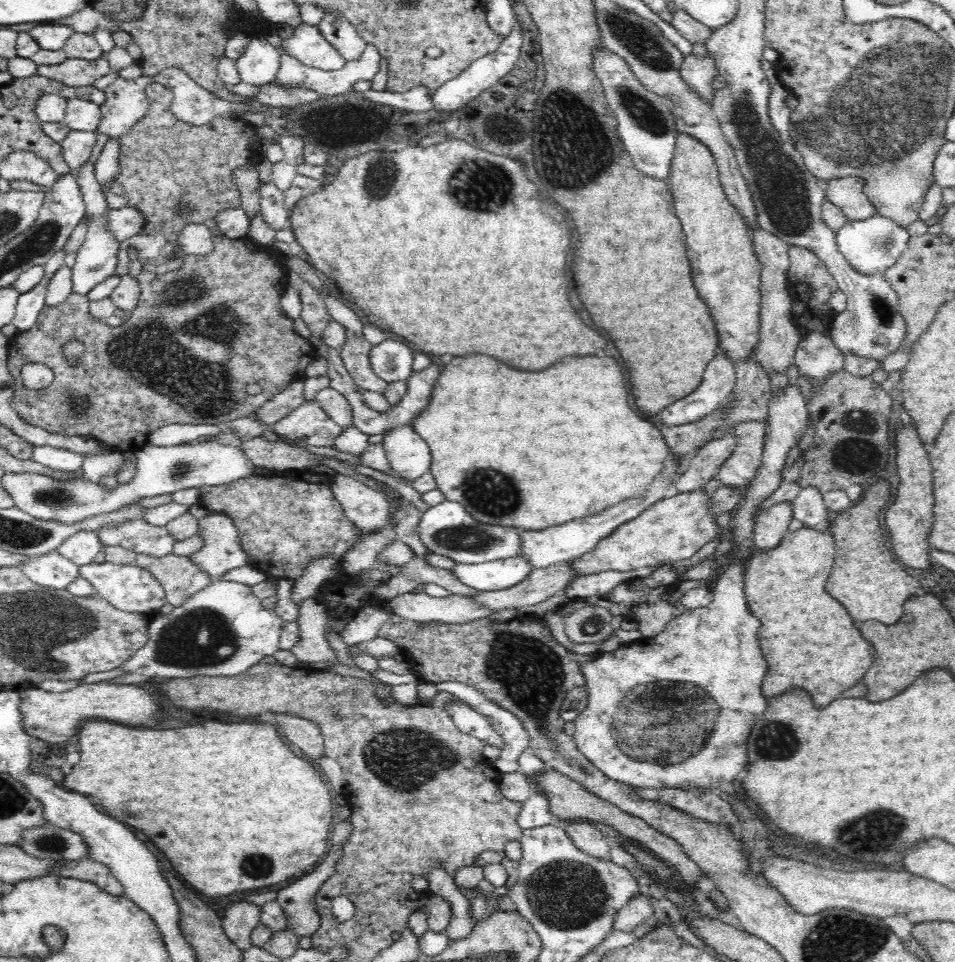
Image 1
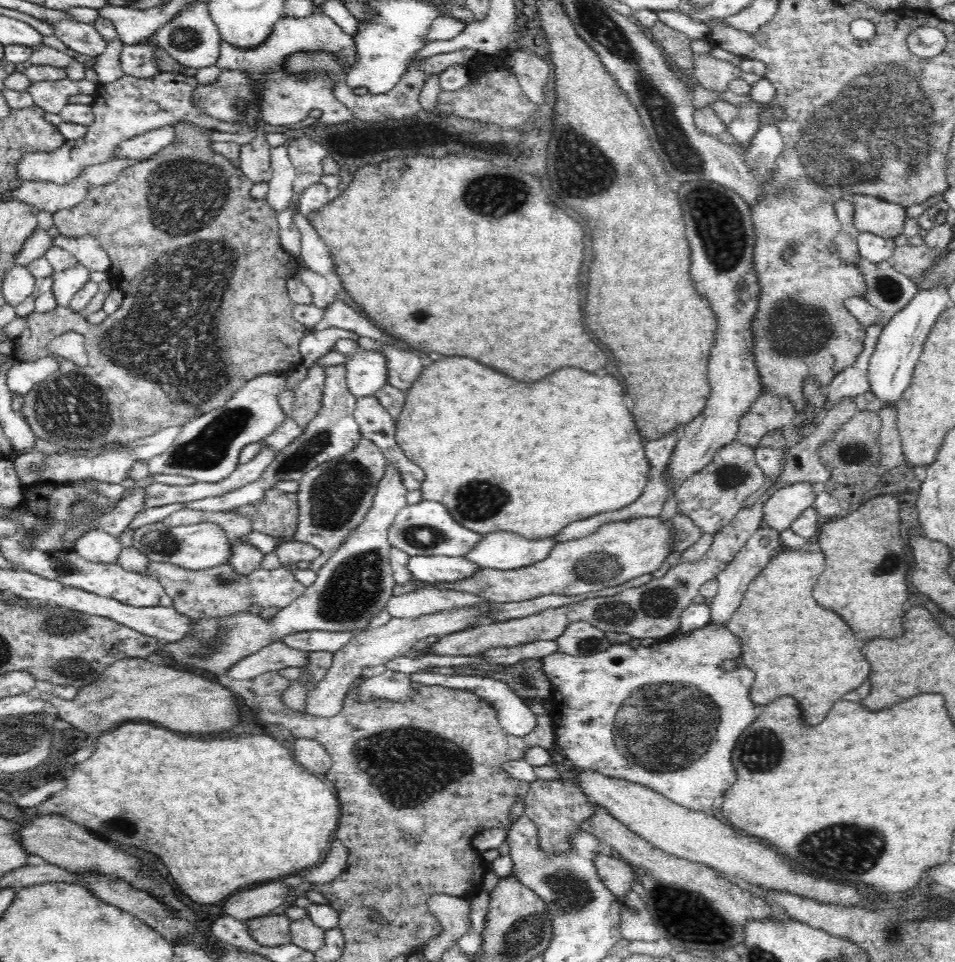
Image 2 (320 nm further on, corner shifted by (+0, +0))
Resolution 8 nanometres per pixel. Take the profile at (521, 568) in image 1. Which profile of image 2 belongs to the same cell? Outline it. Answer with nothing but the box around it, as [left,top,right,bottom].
[406,555,482,583]

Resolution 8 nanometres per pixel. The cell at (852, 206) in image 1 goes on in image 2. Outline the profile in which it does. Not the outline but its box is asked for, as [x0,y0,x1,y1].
[849,194,906,240]

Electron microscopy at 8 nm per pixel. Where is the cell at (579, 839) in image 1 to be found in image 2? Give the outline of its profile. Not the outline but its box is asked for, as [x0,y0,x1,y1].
[595,852,635,899]

